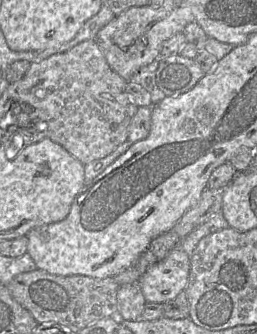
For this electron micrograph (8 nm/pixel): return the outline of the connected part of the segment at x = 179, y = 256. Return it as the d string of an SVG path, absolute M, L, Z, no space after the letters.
M173 249L167 256L151 265L137 282L146 302L163 304L185 291L190 273L190 256L181 249Z

